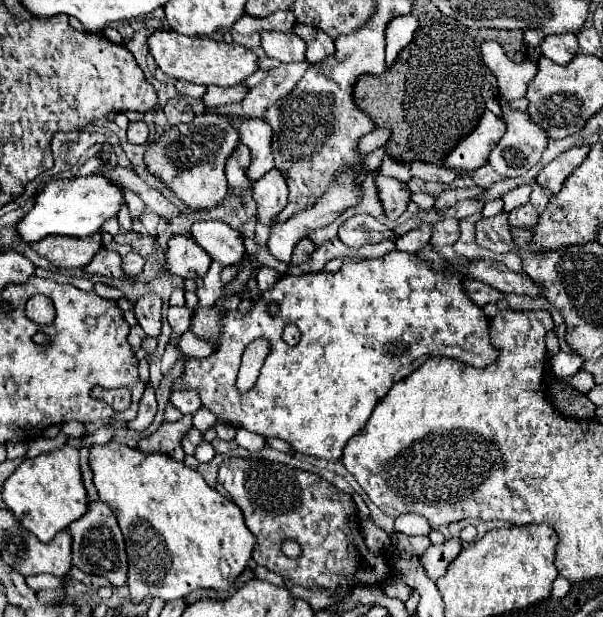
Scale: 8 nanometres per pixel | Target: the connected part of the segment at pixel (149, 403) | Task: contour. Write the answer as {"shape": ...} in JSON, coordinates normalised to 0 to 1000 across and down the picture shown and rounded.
{"shape":[[[242,624],[242,637],[232,650],[232,663],[229,663],[229,673],[222,682],[212,686],[216,695],[235,702],[242,692],[252,689],[255,682],[255,673],[259,673],[259,647],[255,647],[255,630],[249,624]]]}

